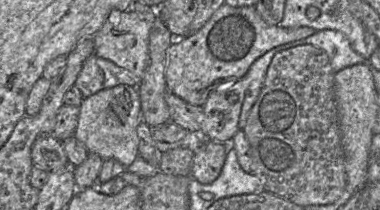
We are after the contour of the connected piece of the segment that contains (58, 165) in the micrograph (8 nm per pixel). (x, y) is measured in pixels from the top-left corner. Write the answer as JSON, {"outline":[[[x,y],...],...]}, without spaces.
{"outline":[[[52,133],[40,135],[35,140],[31,149],[31,158],[33,165],[48,173],[58,172],[71,166],[62,141]]]}

